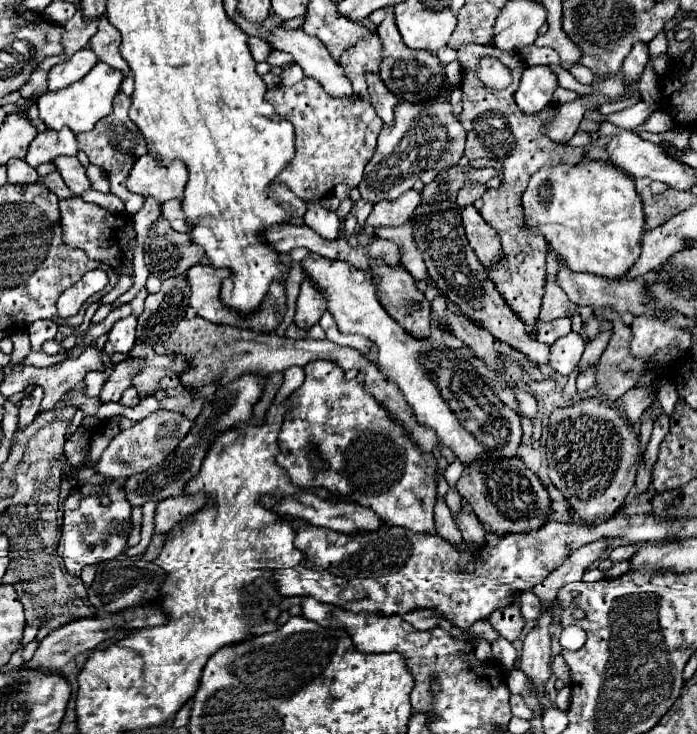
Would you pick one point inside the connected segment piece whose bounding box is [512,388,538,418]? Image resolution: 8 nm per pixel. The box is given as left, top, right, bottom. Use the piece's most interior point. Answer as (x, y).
(528, 406)

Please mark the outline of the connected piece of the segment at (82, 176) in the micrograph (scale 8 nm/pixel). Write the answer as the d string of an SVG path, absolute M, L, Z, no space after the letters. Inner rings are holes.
M58 156L56 160L52 160L52 164L56 166L56 170L60 172L60 176L64 178L64 182L68 184L68 188L80 196L84 190L90 188L90 180L86 178L86 170L84 166L78 162L78 158L70 158L70 156Z

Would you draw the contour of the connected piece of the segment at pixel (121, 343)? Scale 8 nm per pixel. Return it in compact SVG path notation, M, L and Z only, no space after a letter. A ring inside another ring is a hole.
M128 316L122 318L114 324L114 328L108 334L108 342L104 346L104 352L108 354L108 358L112 360L114 354L122 354L128 356L130 350L136 344L136 318Z

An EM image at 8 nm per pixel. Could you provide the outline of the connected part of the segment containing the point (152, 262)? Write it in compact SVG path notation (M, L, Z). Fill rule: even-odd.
M158 218L144 242L146 266L162 280L186 274L204 256L204 248L196 246L188 234L170 232L168 226L164 218Z

